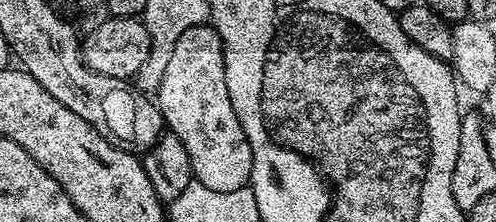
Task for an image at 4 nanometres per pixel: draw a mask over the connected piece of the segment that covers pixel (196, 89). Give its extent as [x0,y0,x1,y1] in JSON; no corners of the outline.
[157,23,253,191]

